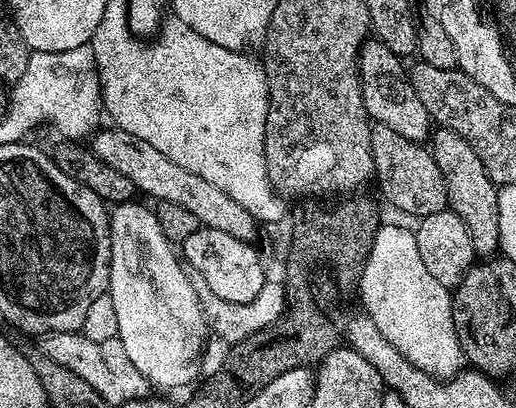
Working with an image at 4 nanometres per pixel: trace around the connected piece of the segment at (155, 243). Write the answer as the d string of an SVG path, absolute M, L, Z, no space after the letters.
M137 200L124 201L109 210L108 292L116 307L117 338L143 382L178 389L198 377L198 356L208 338L206 316L184 275L175 246L160 231L157 212L138 204Z

